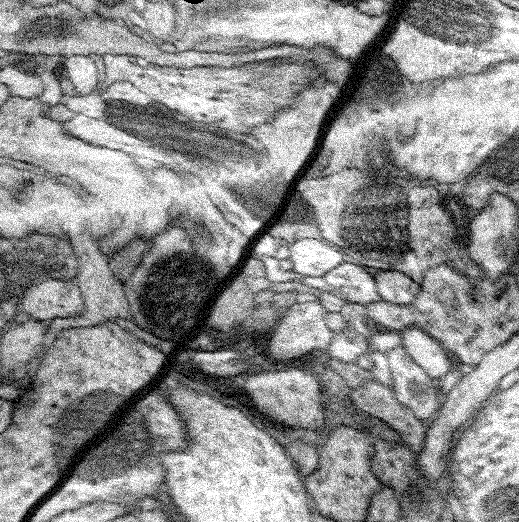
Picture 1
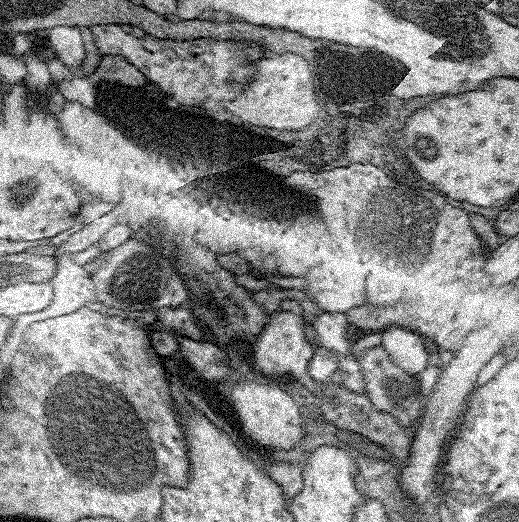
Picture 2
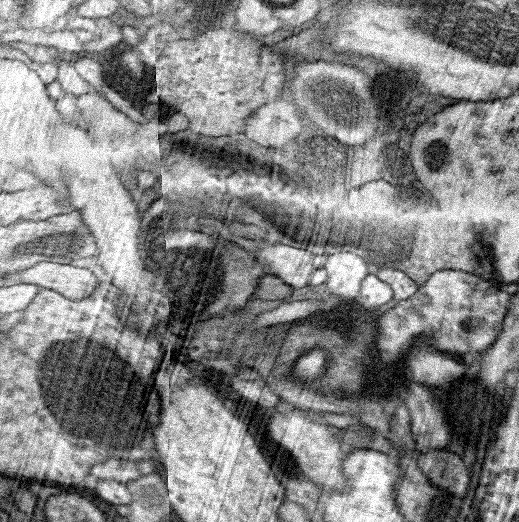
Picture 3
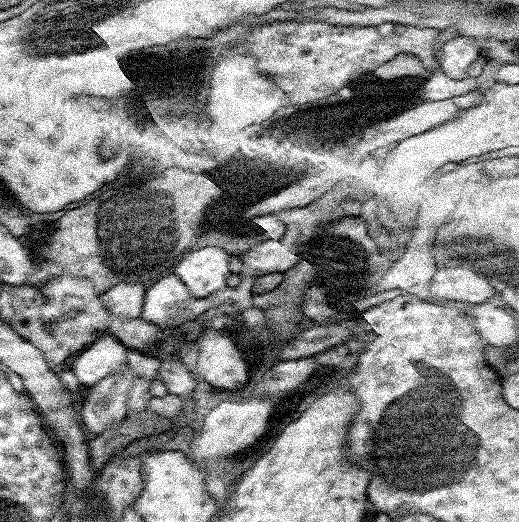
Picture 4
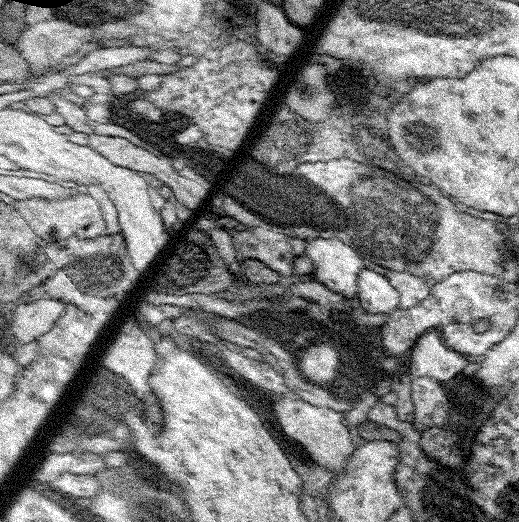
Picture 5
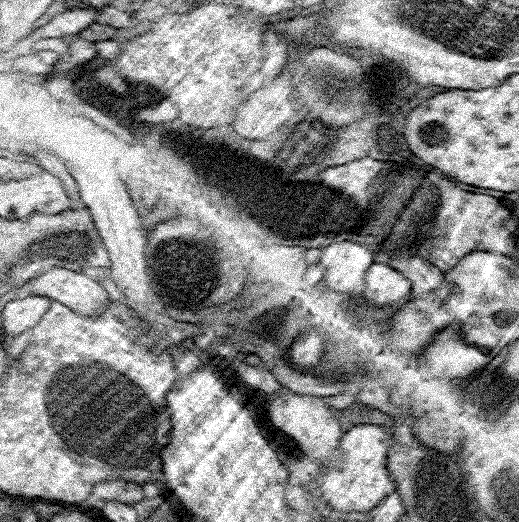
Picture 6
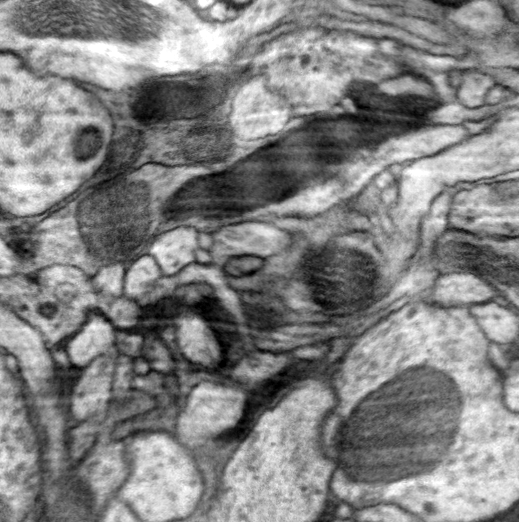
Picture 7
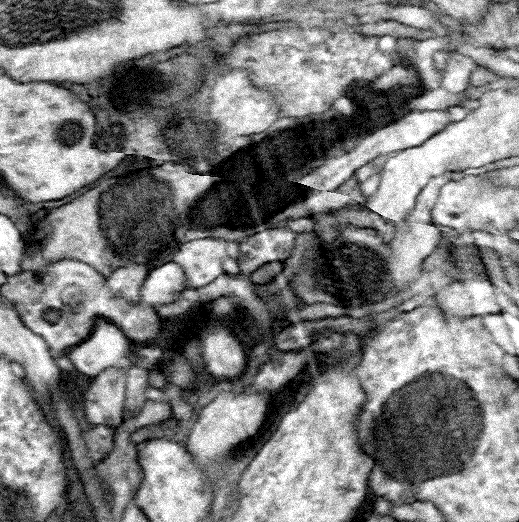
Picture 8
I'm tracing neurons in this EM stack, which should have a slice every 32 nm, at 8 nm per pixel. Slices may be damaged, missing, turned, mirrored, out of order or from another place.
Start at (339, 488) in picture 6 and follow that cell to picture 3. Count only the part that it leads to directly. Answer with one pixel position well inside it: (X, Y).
(366, 511)

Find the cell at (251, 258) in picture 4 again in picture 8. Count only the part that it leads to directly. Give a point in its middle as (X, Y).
(269, 245)

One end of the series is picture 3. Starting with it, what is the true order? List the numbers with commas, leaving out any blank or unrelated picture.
3, 6, 5, 8, 7, 4, 1, 2

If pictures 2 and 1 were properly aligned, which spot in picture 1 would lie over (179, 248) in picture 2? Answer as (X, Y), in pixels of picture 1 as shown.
(222, 264)

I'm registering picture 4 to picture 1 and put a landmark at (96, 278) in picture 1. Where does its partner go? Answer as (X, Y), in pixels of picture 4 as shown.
(418, 261)

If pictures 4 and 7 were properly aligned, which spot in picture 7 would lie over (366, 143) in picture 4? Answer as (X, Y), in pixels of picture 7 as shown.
(381, 158)

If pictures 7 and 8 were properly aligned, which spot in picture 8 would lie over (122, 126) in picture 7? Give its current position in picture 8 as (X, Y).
(102, 117)

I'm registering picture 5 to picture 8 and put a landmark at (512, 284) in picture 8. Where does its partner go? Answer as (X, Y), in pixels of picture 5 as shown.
(41, 266)

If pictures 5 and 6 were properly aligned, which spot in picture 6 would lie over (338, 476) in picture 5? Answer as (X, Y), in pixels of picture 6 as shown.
(326, 461)

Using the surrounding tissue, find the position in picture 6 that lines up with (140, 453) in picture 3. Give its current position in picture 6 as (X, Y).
(146, 474)

